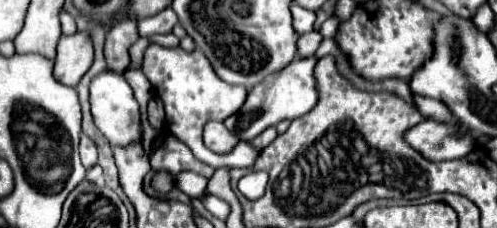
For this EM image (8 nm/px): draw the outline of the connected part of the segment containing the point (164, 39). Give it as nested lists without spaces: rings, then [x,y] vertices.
[[[156,34],[156,36],[148,36],[150,44],[160,44],[160,46],[178,46],[178,38],[174,34]]]

